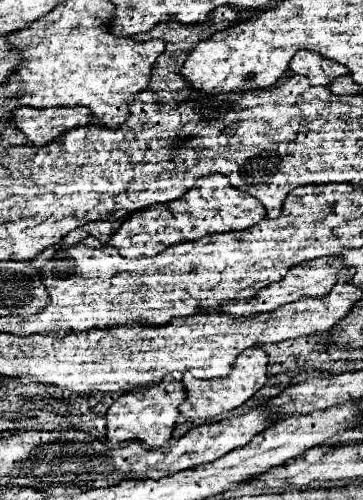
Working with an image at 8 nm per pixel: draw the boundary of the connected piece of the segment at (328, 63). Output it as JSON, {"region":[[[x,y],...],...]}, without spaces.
{"region":[[[299,50],[291,64],[289,64],[293,74],[303,74],[309,78],[309,82],[313,86],[329,86],[335,78],[347,74],[347,66],[335,62],[335,60],[327,60],[325,56],[319,56],[317,52],[307,52],[307,50]]]}

